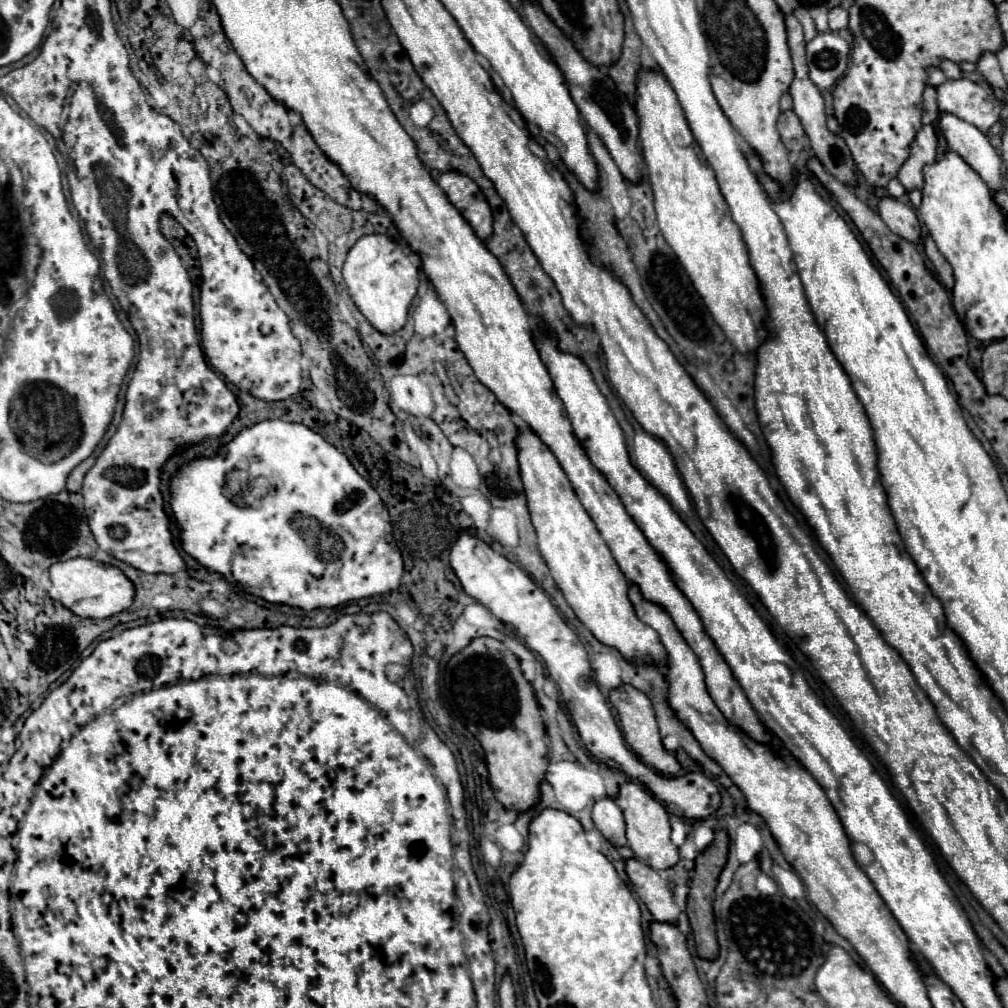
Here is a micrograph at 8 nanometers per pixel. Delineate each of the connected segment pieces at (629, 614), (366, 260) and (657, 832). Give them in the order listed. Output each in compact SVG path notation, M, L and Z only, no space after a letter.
M532 430L518 432L516 448L520 478L524 484L532 524L536 528L540 554L566 602L574 608L574 614L602 644L614 646L626 660L638 664L664 664L666 652L658 640L656 630L636 618L634 606L628 600L628 580L618 568L596 524L580 504L556 456Z
M370 234L362 236L362 240L358 240L354 248L350 248L342 274L354 304L366 316L366 320L378 332L394 334L406 324L408 306L418 290L418 270L418 254L408 254L408 246L404 242L394 242L382 234Z
M624 782L614 802L624 812L628 846L634 850L636 858L642 864L650 866L652 870L672 868L680 858L678 858L678 848L670 840L670 822L668 822L668 812L664 810L664 806L648 792L644 784L638 784L638 782Z

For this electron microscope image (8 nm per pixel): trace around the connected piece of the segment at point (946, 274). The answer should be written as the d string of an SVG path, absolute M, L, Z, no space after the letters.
M930 236L924 240L924 246L926 246L926 256L932 260L932 264L934 264L936 272L938 272L942 284L944 284L948 290L952 290L952 286L954 286L954 276L952 276L950 264L948 264L948 262L944 260L944 256L936 250L936 244L934 244L934 240L932 240Z

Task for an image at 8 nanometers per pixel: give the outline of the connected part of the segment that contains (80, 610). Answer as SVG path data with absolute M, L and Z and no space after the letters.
M72 558L66 562L58 562L50 568L52 588L48 596L52 600L62 602L68 610L82 618L110 618L118 612L124 612L134 602L134 584L124 576L124 572L116 566L102 564L92 558Z

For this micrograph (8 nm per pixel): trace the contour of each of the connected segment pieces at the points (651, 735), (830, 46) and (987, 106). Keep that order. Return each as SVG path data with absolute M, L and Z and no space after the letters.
M622 684L620 688L610 692L610 702L614 704L614 708L618 710L618 718L620 718L620 728L624 732L624 738L628 742L628 746L638 754L638 758L652 766L654 770L658 770L664 776L676 776L680 770L678 760L666 752L666 748L662 746L662 738L658 734L658 724L656 724L656 716L654 716L654 708L652 702L648 700L648 696L640 690L636 690L634 686Z
M822 32L806 44L812 82L824 90L832 88L848 68L850 44L836 32Z
M968 78L946 80L936 88L938 110L956 114L988 134L988 128L1000 118L1000 100L992 90L984 90Z

